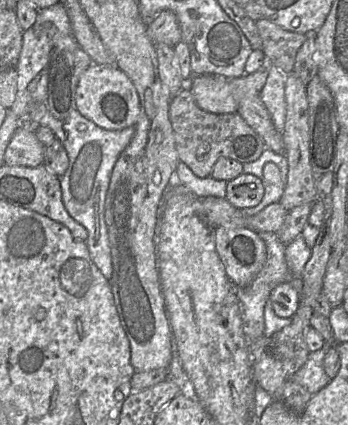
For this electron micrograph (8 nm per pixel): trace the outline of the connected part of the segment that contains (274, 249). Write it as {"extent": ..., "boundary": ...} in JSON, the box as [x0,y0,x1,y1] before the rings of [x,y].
{"extent":[237,232,297,351],"boundary":[[[257,232],[257,233],[259,234],[260,238],[264,241],[266,246],[266,253],[267,253],[266,262],[262,270],[259,272],[259,274],[256,276],[256,278],[251,282],[249,286],[247,286],[246,288],[237,288],[237,297],[241,305],[243,327],[249,345],[249,351],[250,351],[250,346],[253,344],[253,342],[264,336],[264,328],[265,328],[264,308],[266,306],[267,301],[269,300],[271,291],[278,284],[283,282],[290,282],[291,280],[297,278],[291,274],[291,272],[287,267],[286,260],[285,260],[286,245],[280,241],[277,233],[274,232]]]}

